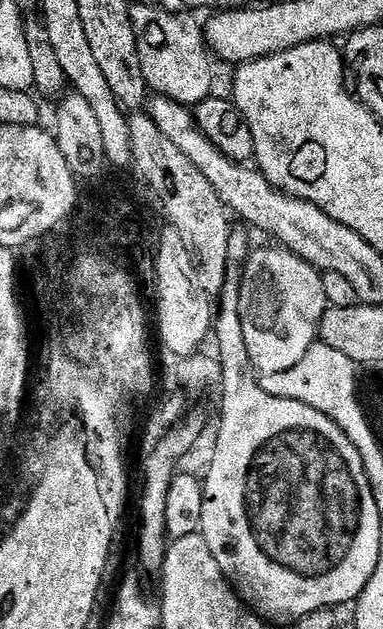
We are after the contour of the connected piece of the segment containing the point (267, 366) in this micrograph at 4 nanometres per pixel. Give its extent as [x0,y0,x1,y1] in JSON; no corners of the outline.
[242,245,328,375]

